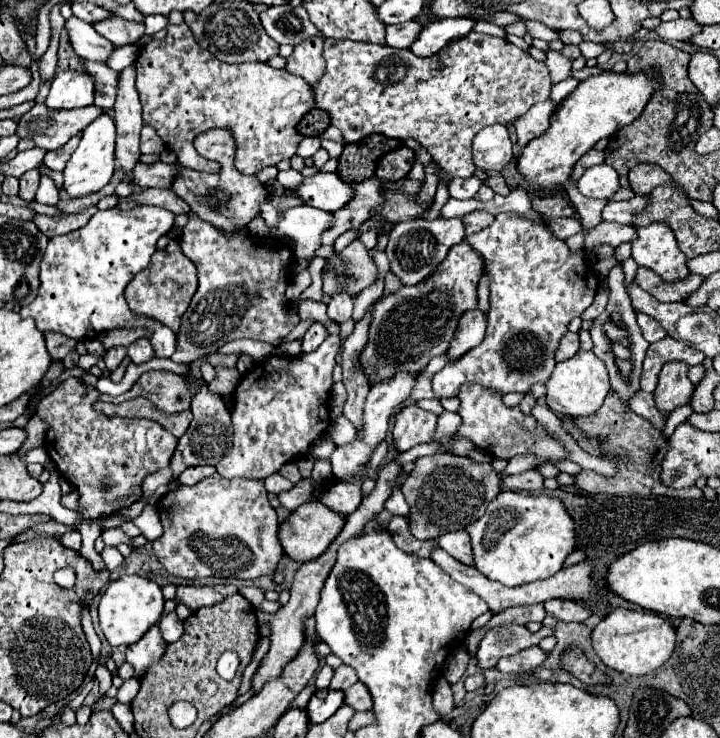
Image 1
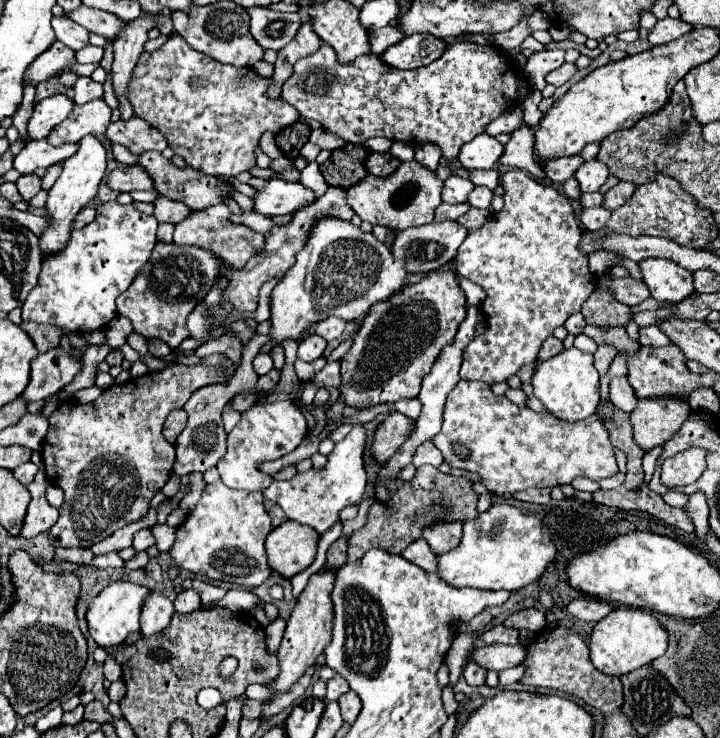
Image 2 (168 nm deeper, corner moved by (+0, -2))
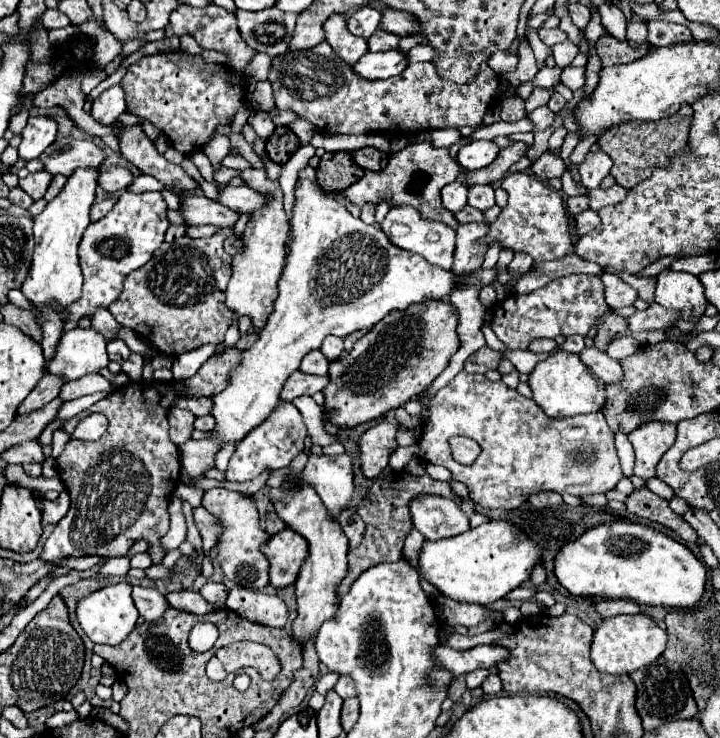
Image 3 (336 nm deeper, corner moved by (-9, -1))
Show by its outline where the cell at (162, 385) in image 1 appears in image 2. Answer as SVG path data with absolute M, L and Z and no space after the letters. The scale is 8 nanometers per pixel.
M211 354L201 358L199 364L183 366L173 364L159 372L147 372L141 378L131 378L123 386L111 384L105 392L91 404L77 404L73 400L61 402L59 408L49 416L49 432L43 440L41 456L45 472L51 484L57 484L65 500L59 508L59 520L49 530L49 542L55 548L91 548L93 544L105 540L115 530L125 524L141 520L149 512L151 498L165 486L171 476L175 462L175 448L169 444L163 434L163 422L171 410L183 408L191 394L203 386L215 384L215 376L221 376L221 382L235 374L237 366L223 354Z

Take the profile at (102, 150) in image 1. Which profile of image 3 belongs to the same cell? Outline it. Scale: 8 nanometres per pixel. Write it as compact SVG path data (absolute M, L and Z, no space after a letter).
M82 167L68 177L64 189L46 205L46 209L40 215L34 217L36 249L34 249L34 261L32 261L30 273L22 285L22 293L40 311L40 317L36 321L44 333L44 339L40 345L44 349L46 363L54 355L54 347L62 337L62 325L64 325L62 317L50 309L50 303L58 301L62 305L70 305L80 297L80 291L82 291L82 269L78 263L78 245L84 229L90 225L90 207L96 199L96 187L98 187L98 169Z

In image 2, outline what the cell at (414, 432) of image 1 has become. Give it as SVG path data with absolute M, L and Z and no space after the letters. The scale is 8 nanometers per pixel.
M391 412L375 430L373 442L371 442L371 456L375 462L381 466L389 462L389 458L397 452L397 448L403 444L405 436L409 434L409 428L413 426L413 420L399 414Z

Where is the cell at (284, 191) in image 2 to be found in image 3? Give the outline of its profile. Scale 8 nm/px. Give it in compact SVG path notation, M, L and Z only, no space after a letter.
M226 187L220 191L218 201L236 213L250 213L266 207L270 203L270 195L258 195L258 191L250 191L250 187Z

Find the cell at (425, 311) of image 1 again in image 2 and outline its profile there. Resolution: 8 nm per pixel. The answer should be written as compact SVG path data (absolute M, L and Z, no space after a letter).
M449 270L429 272L421 282L411 284L385 304L373 304L353 346L341 358L339 398L345 406L363 410L375 404L415 398L421 380L433 368L441 350L453 342L459 324L467 316L467 300Z

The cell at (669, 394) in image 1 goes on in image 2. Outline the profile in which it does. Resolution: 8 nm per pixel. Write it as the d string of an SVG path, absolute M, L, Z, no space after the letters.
M639 400L629 418L637 446L643 452L649 452L651 448L665 444L681 428L681 424L689 416L689 412L691 412L689 404L677 404L677 400Z

